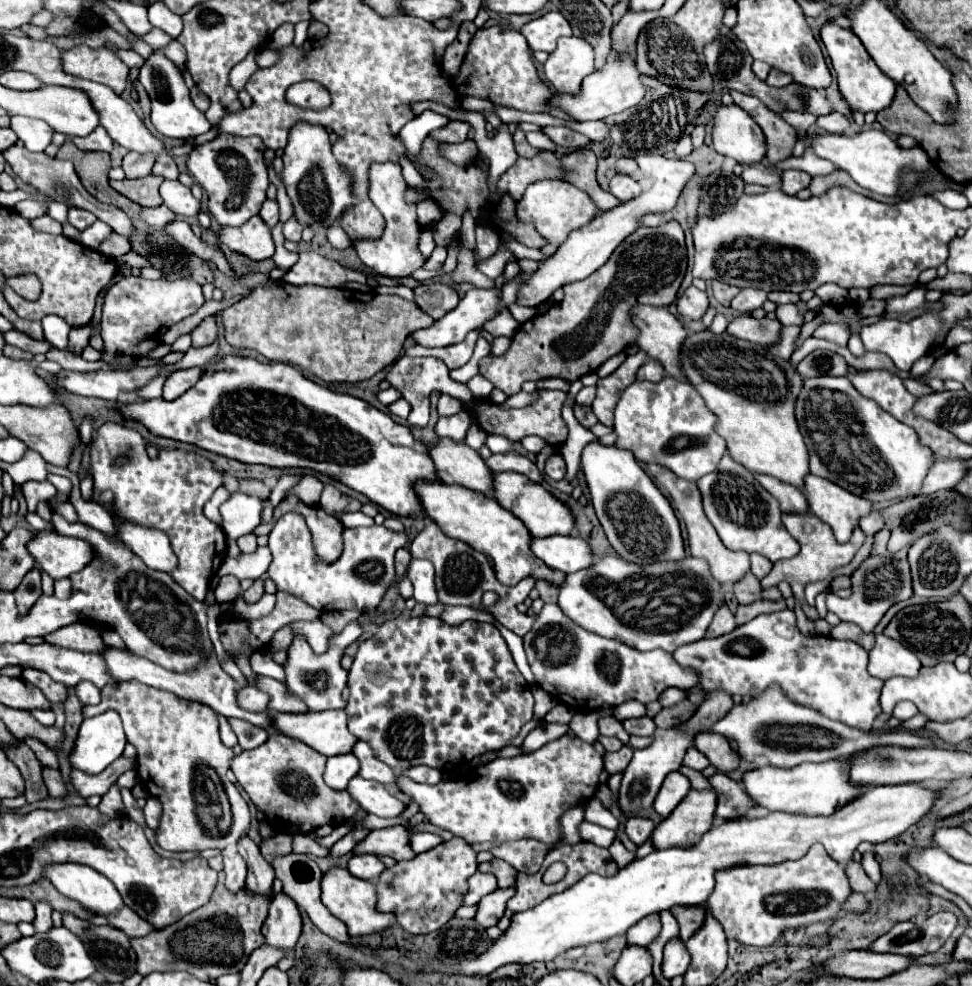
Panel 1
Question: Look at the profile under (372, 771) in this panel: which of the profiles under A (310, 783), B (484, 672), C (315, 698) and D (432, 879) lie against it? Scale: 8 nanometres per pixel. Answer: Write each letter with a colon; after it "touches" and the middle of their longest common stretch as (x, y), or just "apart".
A: apart
B: touches (377, 756)
C: apart
D: apart

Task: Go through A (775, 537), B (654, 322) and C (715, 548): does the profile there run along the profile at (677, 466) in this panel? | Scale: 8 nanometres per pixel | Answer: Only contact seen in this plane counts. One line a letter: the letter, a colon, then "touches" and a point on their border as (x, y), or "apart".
A: touches (715, 468)
B: touches (673, 377)
C: touches (672, 471)

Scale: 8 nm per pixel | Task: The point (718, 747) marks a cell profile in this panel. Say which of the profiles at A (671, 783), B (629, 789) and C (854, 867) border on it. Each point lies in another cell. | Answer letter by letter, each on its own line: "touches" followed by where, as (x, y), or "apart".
A: apart
B: touches (694, 739)
C: apart

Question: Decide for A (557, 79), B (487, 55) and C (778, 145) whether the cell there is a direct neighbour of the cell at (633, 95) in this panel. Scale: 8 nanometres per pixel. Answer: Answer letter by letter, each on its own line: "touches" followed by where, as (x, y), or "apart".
A: touches (580, 87)
B: touches (561, 108)
C: apart

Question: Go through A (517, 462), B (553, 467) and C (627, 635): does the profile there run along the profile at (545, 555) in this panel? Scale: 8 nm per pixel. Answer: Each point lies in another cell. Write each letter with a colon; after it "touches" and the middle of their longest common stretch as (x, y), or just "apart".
A: apart
B: apart
C: touches (582, 568)

